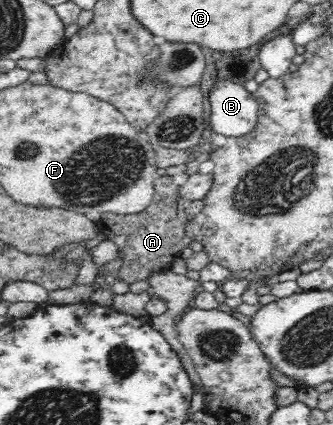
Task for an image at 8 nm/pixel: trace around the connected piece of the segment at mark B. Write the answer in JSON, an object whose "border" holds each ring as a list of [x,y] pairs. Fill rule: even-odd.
{"border":[[[218,80],[209,90],[209,127],[224,136],[242,136],[254,130],[259,104],[243,84],[233,80]]]}

